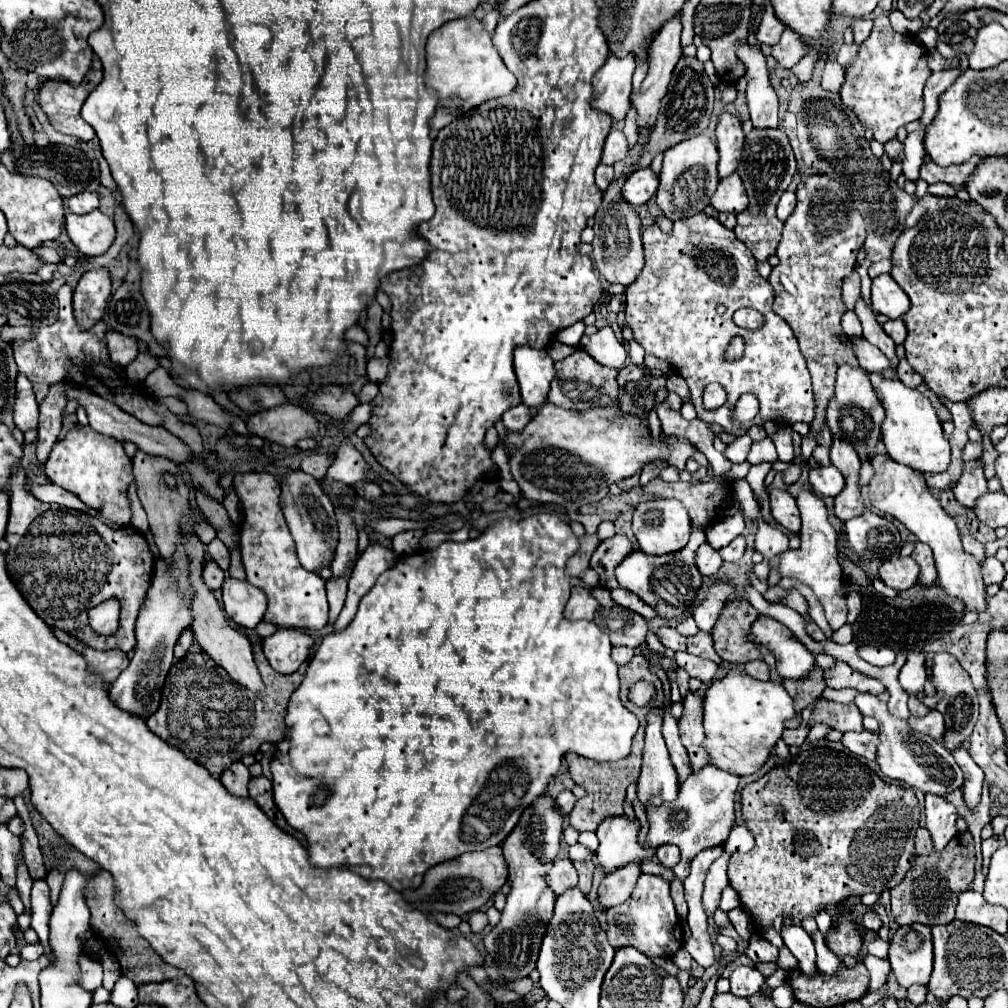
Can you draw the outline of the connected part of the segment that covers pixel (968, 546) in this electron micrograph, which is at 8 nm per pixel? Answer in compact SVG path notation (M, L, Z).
M965 535L961 541L963 541L963 549L965 549L967 553L975 555L979 561L983 561L983 559L985 559L985 549L983 549L983 545L981 545L977 539L973 539L973 537Z

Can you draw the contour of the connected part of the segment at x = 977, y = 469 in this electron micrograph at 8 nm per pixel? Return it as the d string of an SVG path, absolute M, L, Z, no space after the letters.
M967 461L963 465L963 473L957 485L953 487L953 493L961 505L971 507L971 509L975 505L975 499L987 493L987 479L983 475L983 467L979 461Z

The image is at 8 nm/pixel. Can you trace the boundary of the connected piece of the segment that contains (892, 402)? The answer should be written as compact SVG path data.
M871 373L871 385L879 393L883 409L887 413L881 435L885 449L891 459L895 459L901 465L907 465L921 473L941 473L949 467L949 441L943 435L941 421L937 417L935 407L931 401L919 393L917 389L905 387L899 379L885 379L879 373Z

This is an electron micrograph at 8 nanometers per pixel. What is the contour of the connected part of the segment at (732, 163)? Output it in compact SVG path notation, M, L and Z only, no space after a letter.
M723 113L719 117L715 135L717 135L717 149L719 149L719 165L717 165L719 179L725 179L727 175L735 173L741 161L743 143L745 143L741 121L731 113Z

